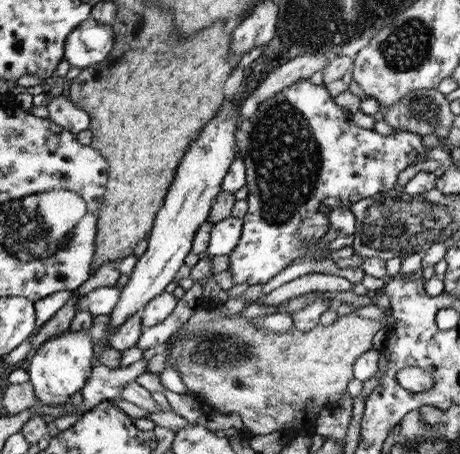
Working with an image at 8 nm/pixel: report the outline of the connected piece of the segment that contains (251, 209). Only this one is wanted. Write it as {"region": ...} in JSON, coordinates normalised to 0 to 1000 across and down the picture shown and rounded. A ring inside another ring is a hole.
{"region":[[[657,176],[637,189],[626,189],[626,194],[615,196],[607,207],[600,207],[600,211],[578,218],[580,220],[576,225],[565,227],[561,242],[557,242],[543,260],[526,262],[526,271],[515,278],[513,291],[515,322],[522,328],[520,339],[522,346],[530,350],[530,366],[535,368],[535,394],[541,423],[535,434],[535,438],[539,438],[539,463],[526,480],[530,498],[526,498],[524,522],[513,544],[509,544],[509,551],[498,559],[498,593],[500,599],[504,599],[504,617],[509,617],[509,626],[539,626],[539,630],[552,630],[552,626],[576,626],[583,617],[596,612],[600,604],[613,599],[617,590],[639,577],[693,573],[696,566],[704,573],[704,568],[713,568],[717,562],[728,559],[728,555],[739,551],[739,546],[763,542],[770,535],[770,511],[774,511],[774,474],[770,474],[770,467],[761,460],[765,458],[765,449],[774,449],[774,445],[787,441],[787,436],[809,434],[830,423],[843,425],[846,421],[852,421],[863,407],[865,385],[874,374],[883,374],[887,366],[909,361],[909,357],[913,357],[909,350],[913,339],[922,339],[922,344],[930,339],[930,328],[926,328],[922,317],[917,317],[920,300],[913,295],[859,286],[857,293],[837,300],[824,295],[815,284],[796,284],[774,278],[765,256],[761,260],[761,269],[757,269],[757,260],[752,260],[752,242],[726,225],[726,216],[722,216],[722,209],[717,209],[713,198],[704,194],[704,187],[689,187],[687,183],[674,183],[665,176]],[[713,434],[739,436],[739,449],[728,458],[709,456],[700,447],[700,441]],[[691,467],[709,469],[709,474],[713,474],[713,480],[717,482],[715,513],[709,515],[709,524],[704,524],[704,529],[687,533],[683,542],[657,542],[654,498],[657,493],[663,493],[665,480]]]}

